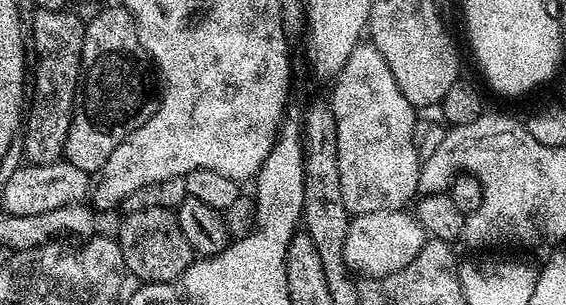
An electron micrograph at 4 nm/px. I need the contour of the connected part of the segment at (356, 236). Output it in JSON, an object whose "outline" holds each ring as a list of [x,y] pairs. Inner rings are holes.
{"outline":[[[409,210],[364,213],[351,218],[344,241],[344,261],[351,272],[359,271],[362,277],[381,279],[388,273],[396,273],[420,253],[428,236]]]}

